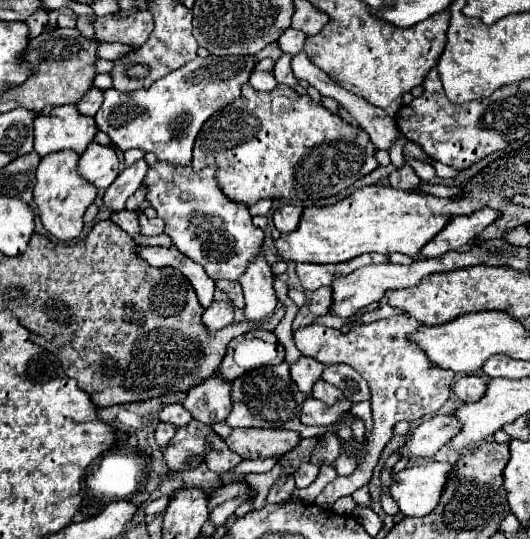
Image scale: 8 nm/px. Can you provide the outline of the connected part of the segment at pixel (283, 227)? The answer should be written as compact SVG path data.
M288 203L288 205L282 205L282 207L278 207L274 211L272 221L274 221L274 225L276 225L276 229L280 233L290 233L290 231L294 231L298 227L300 215L302 215L302 207Z

